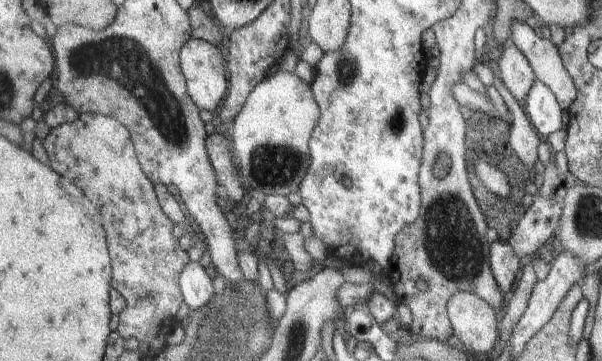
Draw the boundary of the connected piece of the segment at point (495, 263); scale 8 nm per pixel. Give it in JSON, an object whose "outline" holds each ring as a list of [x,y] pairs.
{"outline":[[[501,239],[493,242],[490,247],[490,266],[496,282],[501,285],[502,292],[512,292],[520,272],[520,256],[512,242],[502,242]]]}

